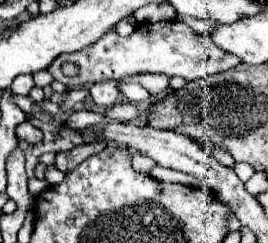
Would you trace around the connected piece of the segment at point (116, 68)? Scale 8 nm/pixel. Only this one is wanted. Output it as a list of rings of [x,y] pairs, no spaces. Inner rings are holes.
[[[170,20],[170,22],[156,22],[156,24],[138,24],[134,34],[128,38],[122,38],[114,30],[110,30],[92,46],[76,54],[62,54],[60,58],[56,58],[56,62],[52,62],[48,72],[68,88],[82,88],[82,86],[92,86],[92,82],[100,82],[100,78],[122,80],[126,76],[140,74],[140,72],[162,72],[168,76],[182,76],[184,80],[198,80],[210,74],[230,70],[238,64],[240,58],[228,54],[226,50],[220,50],[212,42],[212,38],[196,34],[190,26],[186,26],[180,20]],[[68,62],[80,68],[76,76],[66,76],[62,72],[62,66]]]

